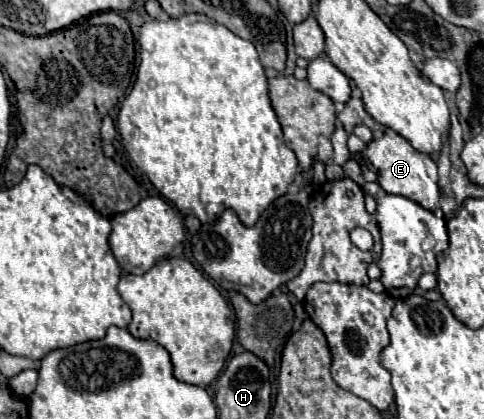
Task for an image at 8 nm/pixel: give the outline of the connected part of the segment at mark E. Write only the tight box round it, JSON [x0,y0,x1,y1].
[361,133,441,211]

